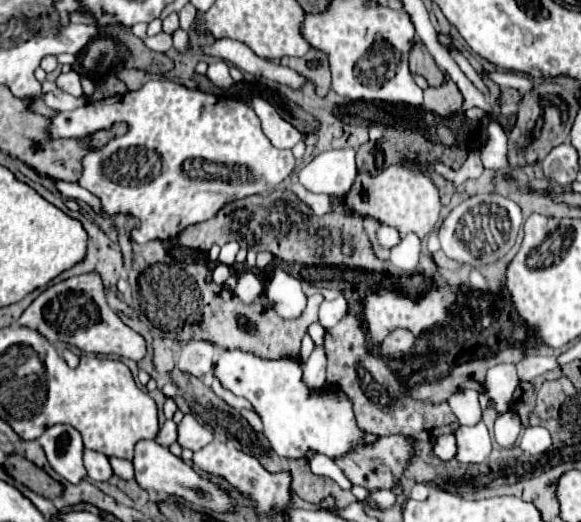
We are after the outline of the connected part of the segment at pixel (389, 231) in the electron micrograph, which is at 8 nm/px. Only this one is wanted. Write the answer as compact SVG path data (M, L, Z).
M381 225L381 227L377 229L377 243L379 243L381 247L391 249L391 247L399 245L399 233L397 233L393 227Z

